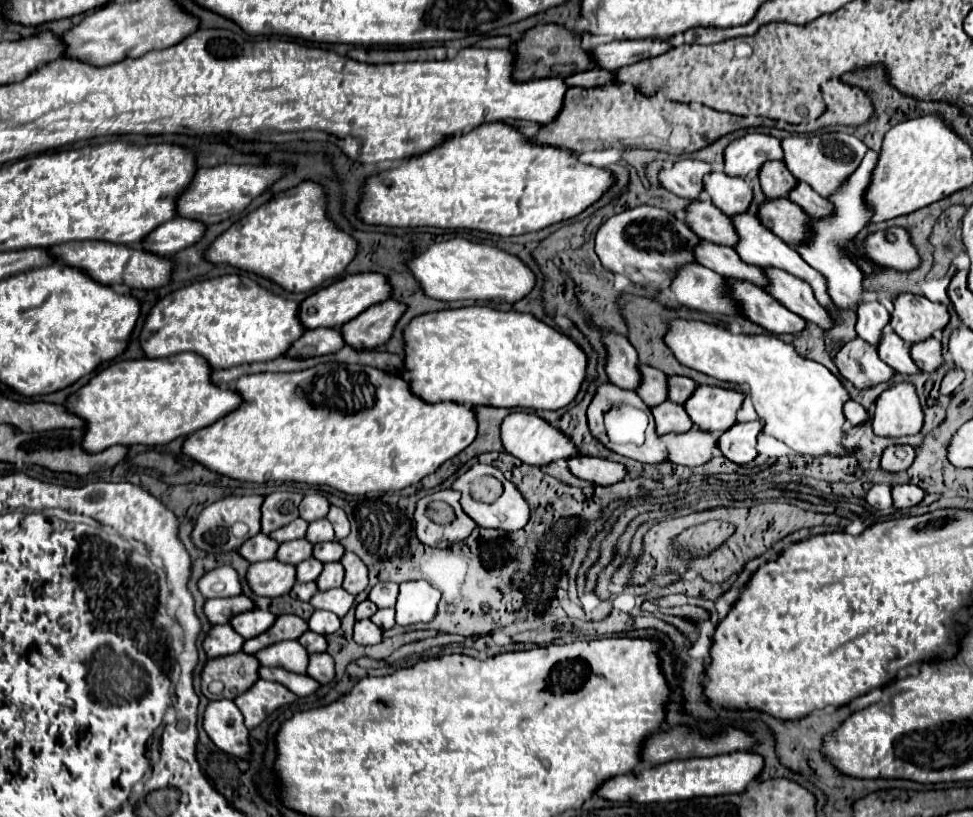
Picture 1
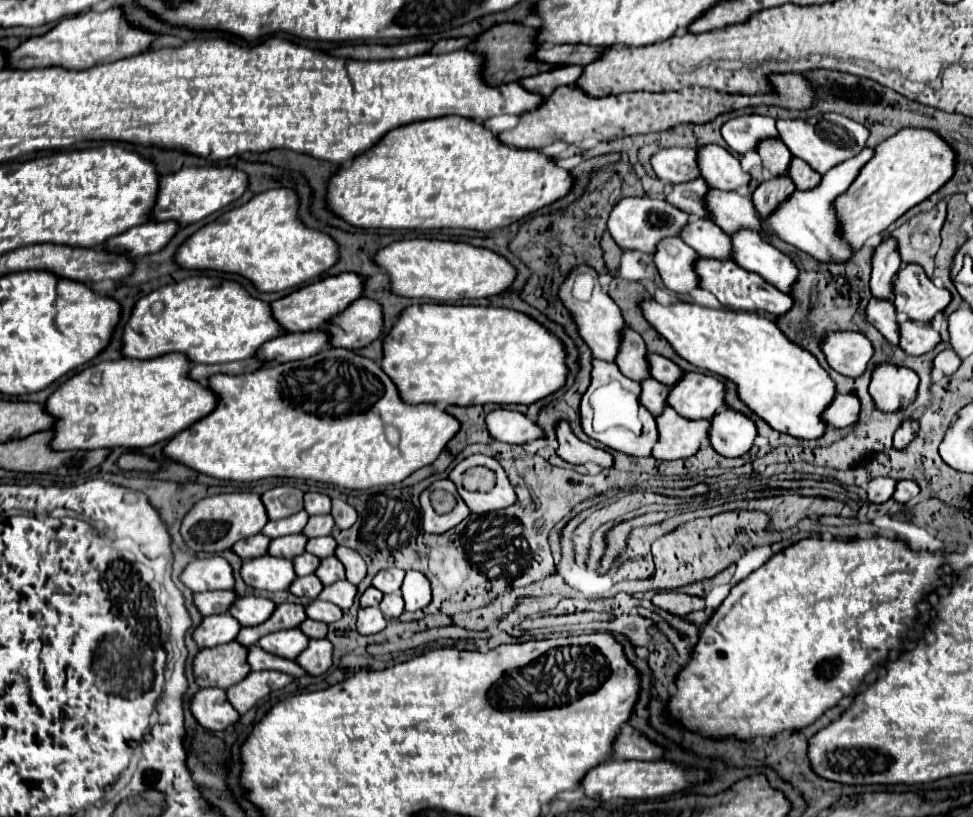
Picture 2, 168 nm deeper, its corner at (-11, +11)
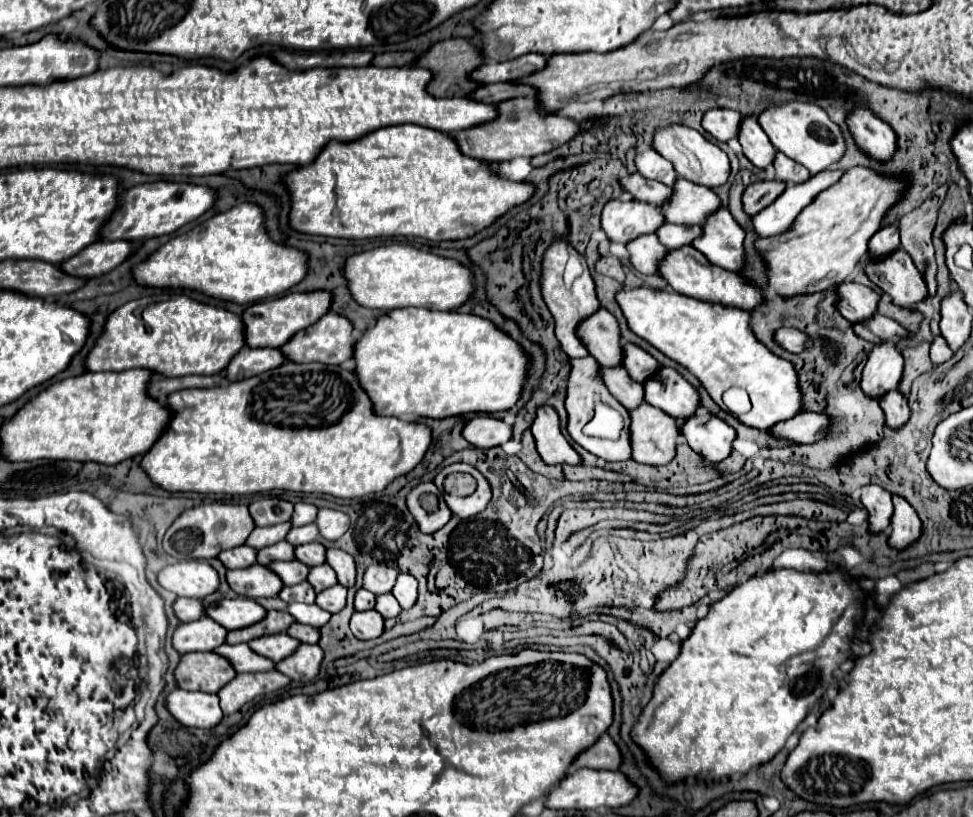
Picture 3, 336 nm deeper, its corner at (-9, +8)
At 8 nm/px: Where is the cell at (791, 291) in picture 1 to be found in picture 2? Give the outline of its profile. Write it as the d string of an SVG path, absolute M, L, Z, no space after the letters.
M739 230L739 234L731 234L731 260L739 266L745 266L751 272L761 274L767 282L771 282L773 286L777 286L781 292L789 294L791 286L795 284L797 278L797 266L793 264L793 260L785 254L781 254L777 248L773 248L771 244L767 244L761 234L755 234L755 230Z

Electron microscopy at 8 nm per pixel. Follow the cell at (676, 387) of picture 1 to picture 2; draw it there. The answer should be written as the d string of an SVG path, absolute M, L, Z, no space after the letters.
M647 354L647 362L649 362L651 378L655 378L657 382L661 382L665 386L673 386L683 374L677 364L673 364L671 360L667 360L659 354Z

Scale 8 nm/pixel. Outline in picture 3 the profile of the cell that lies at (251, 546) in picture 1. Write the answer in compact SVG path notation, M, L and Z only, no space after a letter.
M239 545L233 549L227 549L219 555L219 559L223 561L223 565L227 569L241 569L241 567L249 567L255 563L257 557L257 549L249 547L249 545Z

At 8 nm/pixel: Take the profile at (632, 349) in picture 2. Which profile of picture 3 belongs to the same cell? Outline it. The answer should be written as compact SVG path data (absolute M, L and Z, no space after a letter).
M599 309L593 317L579 325L579 337L589 345L589 355L593 355L603 367L623 365L623 343L617 319L607 311Z

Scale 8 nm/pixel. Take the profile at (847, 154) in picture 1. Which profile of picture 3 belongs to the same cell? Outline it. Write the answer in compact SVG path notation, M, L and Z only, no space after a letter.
M785 103L783 107L769 107L759 117L759 125L769 135L771 143L777 151L785 153L793 161L801 163L811 171L811 175L827 169L829 165L837 163L845 155L845 137L837 123L833 123L827 113L809 103Z

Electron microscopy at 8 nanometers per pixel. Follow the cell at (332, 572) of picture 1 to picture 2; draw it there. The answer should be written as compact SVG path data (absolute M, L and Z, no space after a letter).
M329 556L329 558L323 558L319 562L319 568L315 570L315 576L327 586L327 584L333 584L337 580L345 580L345 570L335 556Z

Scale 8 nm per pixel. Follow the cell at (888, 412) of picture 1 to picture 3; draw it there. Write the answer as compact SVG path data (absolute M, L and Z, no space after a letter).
M883 343L883 345L875 345L875 349L871 351L867 365L863 369L863 379L861 379L861 389L867 397L871 399L881 399L883 395L887 395L889 391L899 389L903 377L903 357L901 353L895 349L895 343Z

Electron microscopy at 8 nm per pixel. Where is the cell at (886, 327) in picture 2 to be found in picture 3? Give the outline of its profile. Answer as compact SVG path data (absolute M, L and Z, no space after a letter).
M845 283L841 285L841 313L851 323L863 323L877 313L879 295L859 283Z

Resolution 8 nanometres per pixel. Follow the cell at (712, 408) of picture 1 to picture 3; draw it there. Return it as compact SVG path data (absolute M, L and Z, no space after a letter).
M661 367L649 381L643 383L645 401L663 409L679 421L687 421L701 407L699 391L683 379L675 369Z

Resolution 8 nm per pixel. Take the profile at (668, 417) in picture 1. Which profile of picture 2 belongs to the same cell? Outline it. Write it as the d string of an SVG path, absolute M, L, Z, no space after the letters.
M645 378L641 382L641 396L639 400L643 402L643 406L647 406L647 410L651 410L653 416L661 414L663 408L667 406L667 394L669 394L669 388L655 382L653 378Z

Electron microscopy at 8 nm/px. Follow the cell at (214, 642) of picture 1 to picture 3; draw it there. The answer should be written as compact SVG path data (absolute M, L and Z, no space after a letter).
M205 615L199 621L181 623L173 635L173 647L181 655L191 651L213 651L225 643L225 637L227 629Z

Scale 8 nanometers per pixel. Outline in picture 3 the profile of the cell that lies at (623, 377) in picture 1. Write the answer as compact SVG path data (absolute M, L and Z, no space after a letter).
M557 241L557 245L551 245L549 253L545 253L545 269L543 269L543 275L541 275L541 285L543 285L543 299L549 307L549 311L553 313L553 319L555 319L555 335L563 347L563 351L569 355L569 357L587 357L589 351L585 347L585 343L579 339L577 335L577 327L581 321L585 321L587 317L591 317L595 311L599 311L601 303L597 299L597 293L595 293L595 283L589 275L589 269L587 265L583 265L583 275L573 283L571 291L567 291L565 283L563 283L563 271L565 271L565 263L571 255L577 255L577 251L571 247L571 245L565 245L565 241Z

